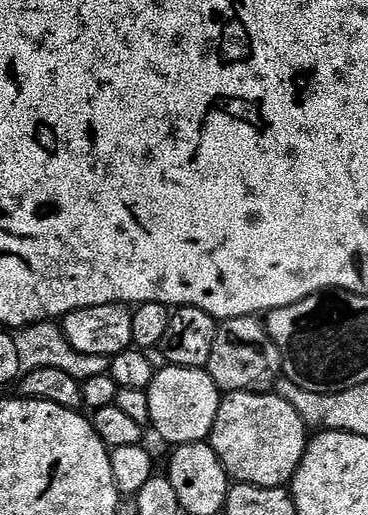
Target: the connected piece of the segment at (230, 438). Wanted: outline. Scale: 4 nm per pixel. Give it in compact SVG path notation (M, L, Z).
M291 418L283 428L275 428L275 424L235 424L235 428L227 428L223 424L219 432L209 432L209 443L222 470L236 485L256 490L279 488L295 475L307 450L309 436L303 433L303 425L299 418Z

